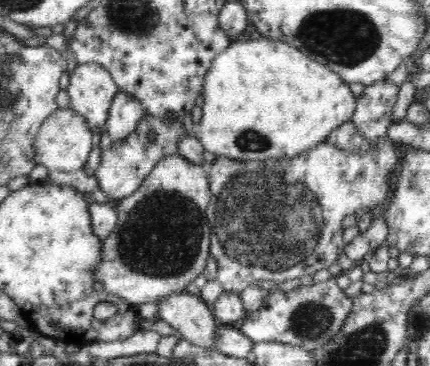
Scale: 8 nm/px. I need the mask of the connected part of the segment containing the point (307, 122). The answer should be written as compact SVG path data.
M247 37L233 40L223 52L217 54L212 60L208 73L205 75L204 87L200 94L203 96L202 117L196 125L195 138L202 144L203 150L208 150L217 157L240 161L279 159L285 158L285 156L293 158L293 156L317 146L320 142L327 141L329 134L335 128L340 127L346 120L352 120L356 107L356 97L351 93L349 83L345 82L336 72L315 62L310 56L290 44L263 37L255 40Z

